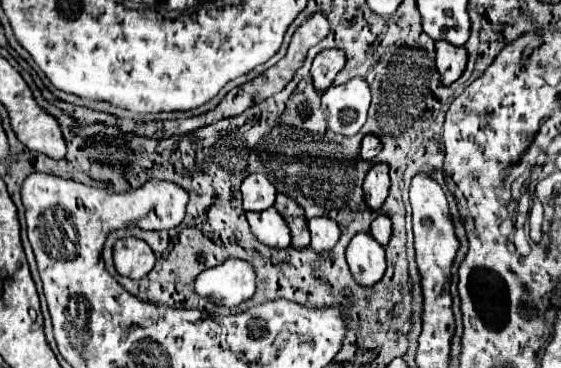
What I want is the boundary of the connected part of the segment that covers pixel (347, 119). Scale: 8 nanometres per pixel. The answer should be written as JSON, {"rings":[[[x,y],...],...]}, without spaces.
{"rings":[[[354,77],[344,85],[330,85],[322,95],[322,109],[332,131],[352,137],[366,123],[370,107],[370,87],[364,77]]]}

